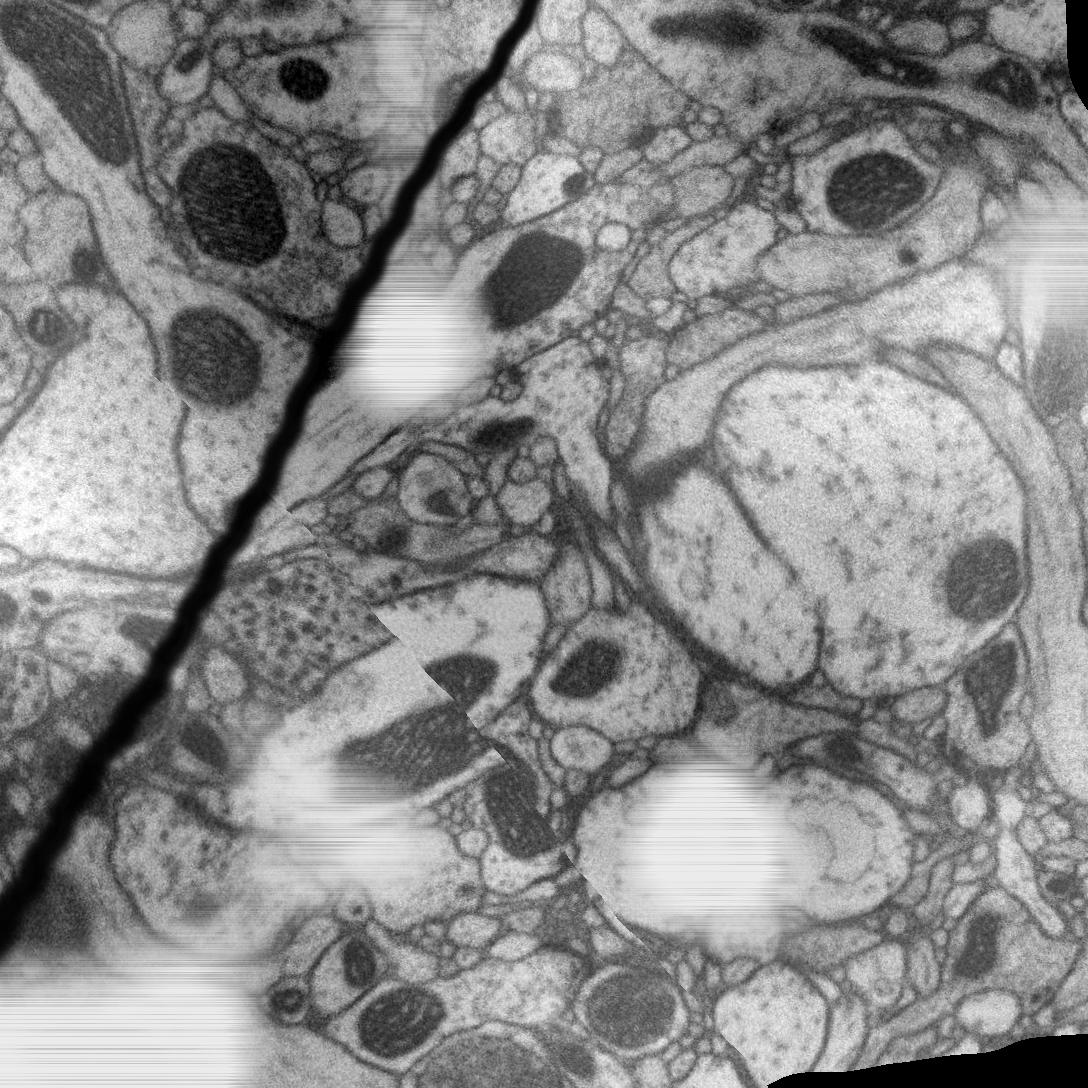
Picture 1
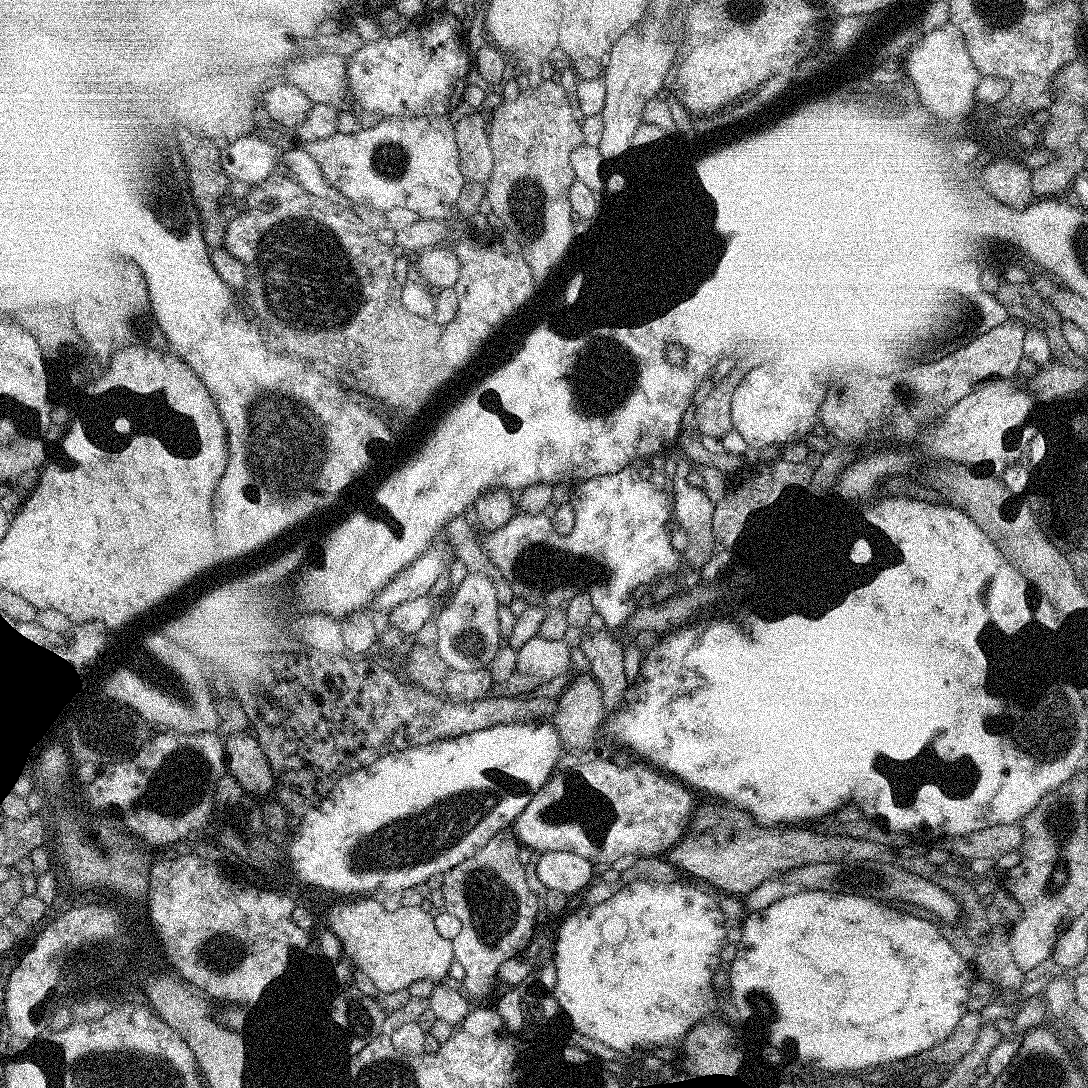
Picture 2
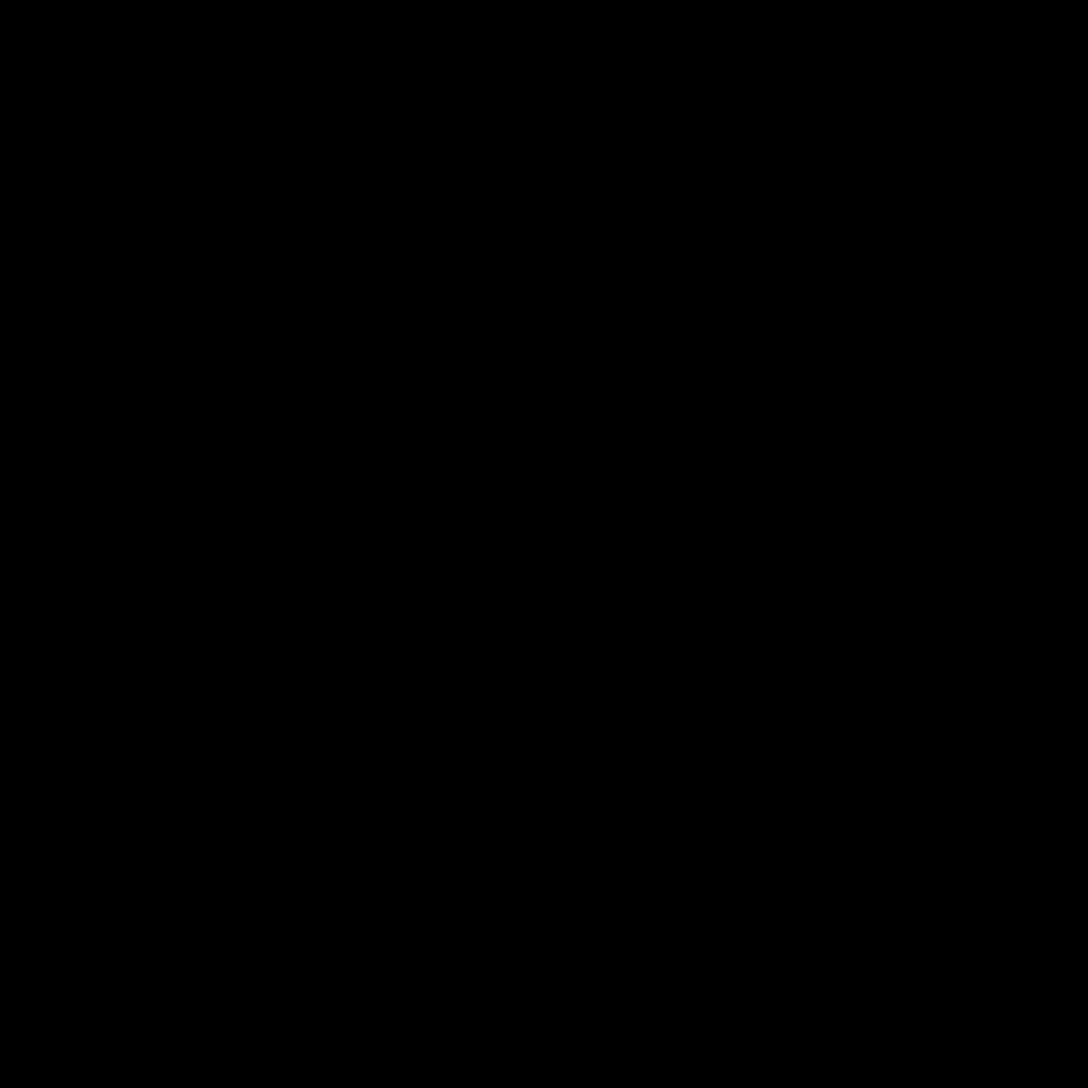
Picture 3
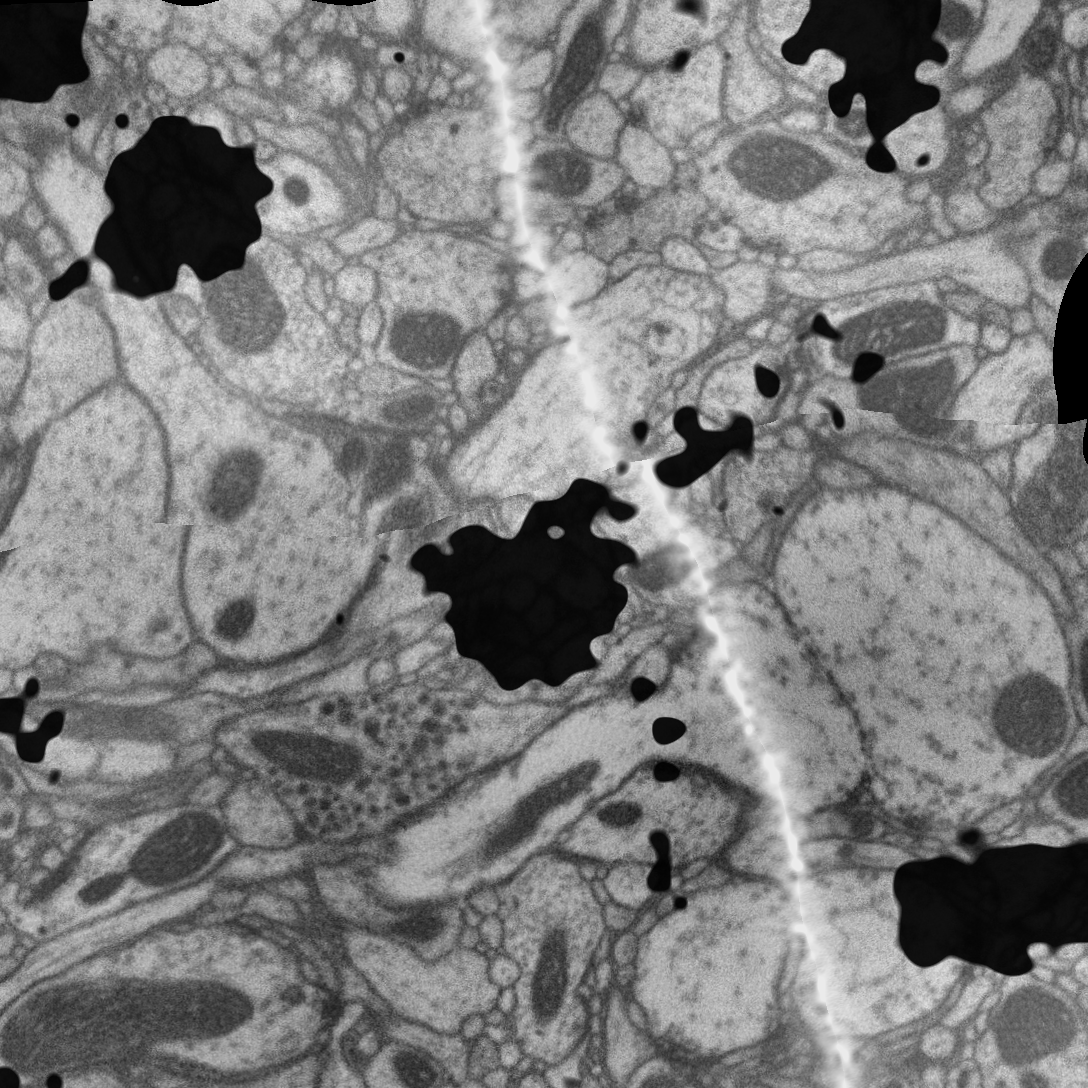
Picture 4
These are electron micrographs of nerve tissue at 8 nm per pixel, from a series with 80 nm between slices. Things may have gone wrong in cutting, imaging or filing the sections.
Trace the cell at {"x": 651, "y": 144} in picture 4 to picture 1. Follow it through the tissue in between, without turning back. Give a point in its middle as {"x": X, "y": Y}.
{"x": 603, "y": 42}

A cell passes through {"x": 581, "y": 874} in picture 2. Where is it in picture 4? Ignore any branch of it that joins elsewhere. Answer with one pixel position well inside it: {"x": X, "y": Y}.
{"x": 631, "y": 884}

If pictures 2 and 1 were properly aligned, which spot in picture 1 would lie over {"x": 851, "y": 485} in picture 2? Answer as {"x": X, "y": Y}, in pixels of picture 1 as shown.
{"x": 816, "y": 338}

